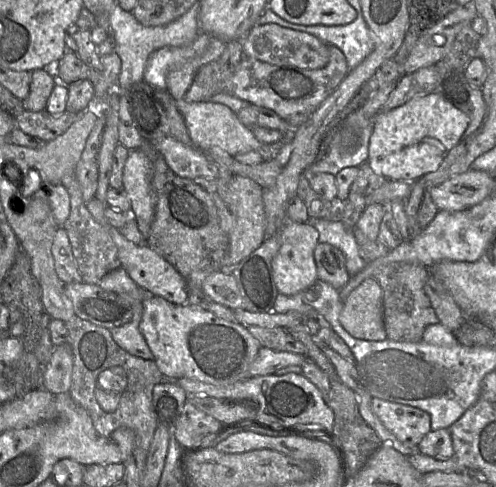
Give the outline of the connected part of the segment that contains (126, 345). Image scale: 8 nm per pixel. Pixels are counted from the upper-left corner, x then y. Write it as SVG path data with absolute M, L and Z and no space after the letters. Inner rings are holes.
M139 304L136 306L132 319L111 329L111 335L114 341L128 353L146 360L154 360L154 355L139 330L141 317L142 304Z

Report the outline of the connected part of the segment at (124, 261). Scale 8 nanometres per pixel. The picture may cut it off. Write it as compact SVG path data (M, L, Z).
M96 197L86 203L86 208L91 213L93 219L108 231L117 247L120 266L127 271L139 288L147 290L153 295L163 297L176 305L187 303L188 293L186 280L171 263L147 244L137 245L127 240L119 229L108 223L104 215L105 206Z

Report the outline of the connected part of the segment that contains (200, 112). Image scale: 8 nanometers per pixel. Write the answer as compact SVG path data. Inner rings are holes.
M178 101L177 108L183 116L185 126L194 146L200 150L219 147L230 155L235 156L240 153L256 151L262 144L254 136L251 129L239 121L236 113L223 104Z

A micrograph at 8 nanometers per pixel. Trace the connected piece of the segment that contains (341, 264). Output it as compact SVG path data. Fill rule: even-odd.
M318 243L314 250L317 276L340 290L350 280L351 275L346 268L346 257L337 247L329 243Z

